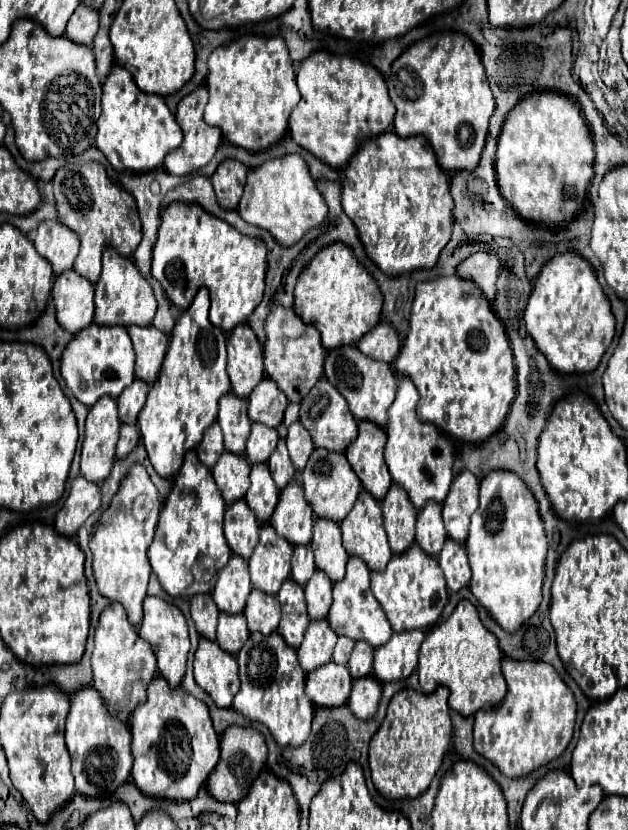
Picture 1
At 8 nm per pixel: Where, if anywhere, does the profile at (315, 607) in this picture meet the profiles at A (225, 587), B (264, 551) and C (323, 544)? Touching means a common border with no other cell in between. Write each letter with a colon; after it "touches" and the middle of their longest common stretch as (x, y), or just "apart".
A: apart
B: apart
C: touches (326, 574)

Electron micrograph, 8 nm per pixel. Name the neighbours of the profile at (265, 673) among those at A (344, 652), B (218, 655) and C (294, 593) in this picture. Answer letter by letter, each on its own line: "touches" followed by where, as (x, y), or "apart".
A: apart
B: touches (239, 680)
C: touches (285, 640)

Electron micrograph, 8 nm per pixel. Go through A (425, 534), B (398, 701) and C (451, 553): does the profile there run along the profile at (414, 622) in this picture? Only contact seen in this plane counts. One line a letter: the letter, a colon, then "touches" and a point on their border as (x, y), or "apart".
A: touches (423, 550)
B: apart
C: touches (443, 575)

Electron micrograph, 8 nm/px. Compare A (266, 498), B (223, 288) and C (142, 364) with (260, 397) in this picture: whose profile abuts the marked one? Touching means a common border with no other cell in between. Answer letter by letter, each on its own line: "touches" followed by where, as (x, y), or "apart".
A: apart
B: apart
C: apart

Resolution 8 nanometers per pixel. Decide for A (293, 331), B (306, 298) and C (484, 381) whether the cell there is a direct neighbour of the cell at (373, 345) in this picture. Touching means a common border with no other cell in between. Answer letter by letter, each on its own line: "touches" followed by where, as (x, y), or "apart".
A: apart
B: touches (367, 332)
C: touches (398, 352)

